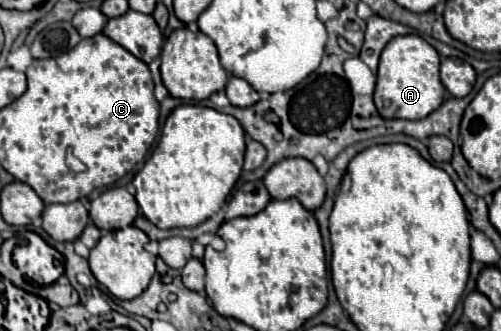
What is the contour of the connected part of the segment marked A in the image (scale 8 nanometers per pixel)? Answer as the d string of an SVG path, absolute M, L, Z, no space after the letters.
M420 35L394 37L380 55L374 103L384 119L424 119L444 101L446 87L440 81L440 55Z

